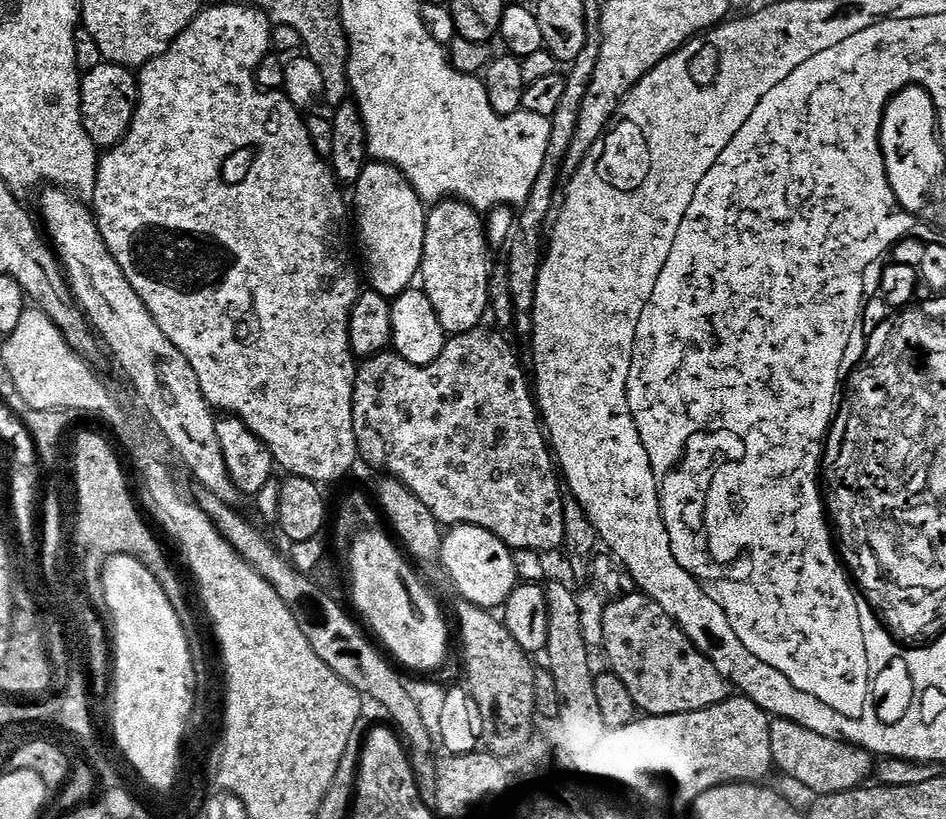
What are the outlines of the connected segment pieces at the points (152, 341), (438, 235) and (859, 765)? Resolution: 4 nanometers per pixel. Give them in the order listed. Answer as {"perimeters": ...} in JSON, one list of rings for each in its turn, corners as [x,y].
{"perimeters":[[[[47,187],[40,200],[40,214],[50,236],[55,255],[63,268],[73,299],[85,313],[91,327],[102,334],[110,351],[116,355],[120,368],[133,380],[132,388],[140,399],[142,407],[148,411],[150,419],[156,423],[156,428],[165,436],[166,444],[174,453],[175,459],[181,460],[192,471],[194,479],[200,483],[199,487],[205,492],[212,492],[222,502],[233,506],[239,505],[242,495],[239,489],[232,484],[227,473],[226,462],[223,460],[220,438],[216,433],[217,417],[214,409],[206,399],[205,389],[200,387],[200,380],[196,376],[192,364],[182,352],[170,342],[170,338],[160,329],[156,317],[144,305],[144,299],[130,286],[126,274],[118,266],[116,257],[108,251],[100,229],[95,222],[95,215],[87,208],[74,202],[65,189]]],[[[454,198],[437,201],[428,211],[425,217],[422,263],[420,281],[422,290],[428,301],[434,306],[435,313],[439,316],[439,324],[449,335],[475,331],[490,306],[491,269],[486,266],[484,254],[484,232],[486,228],[481,215],[464,201]]],[[[775,717],[772,720],[770,740],[773,765],[790,776],[794,775],[800,783],[816,792],[815,795],[818,796],[848,792],[857,788],[867,781],[865,779],[868,776],[871,777],[874,770],[873,757],[864,748],[797,727],[786,718]]]]}

